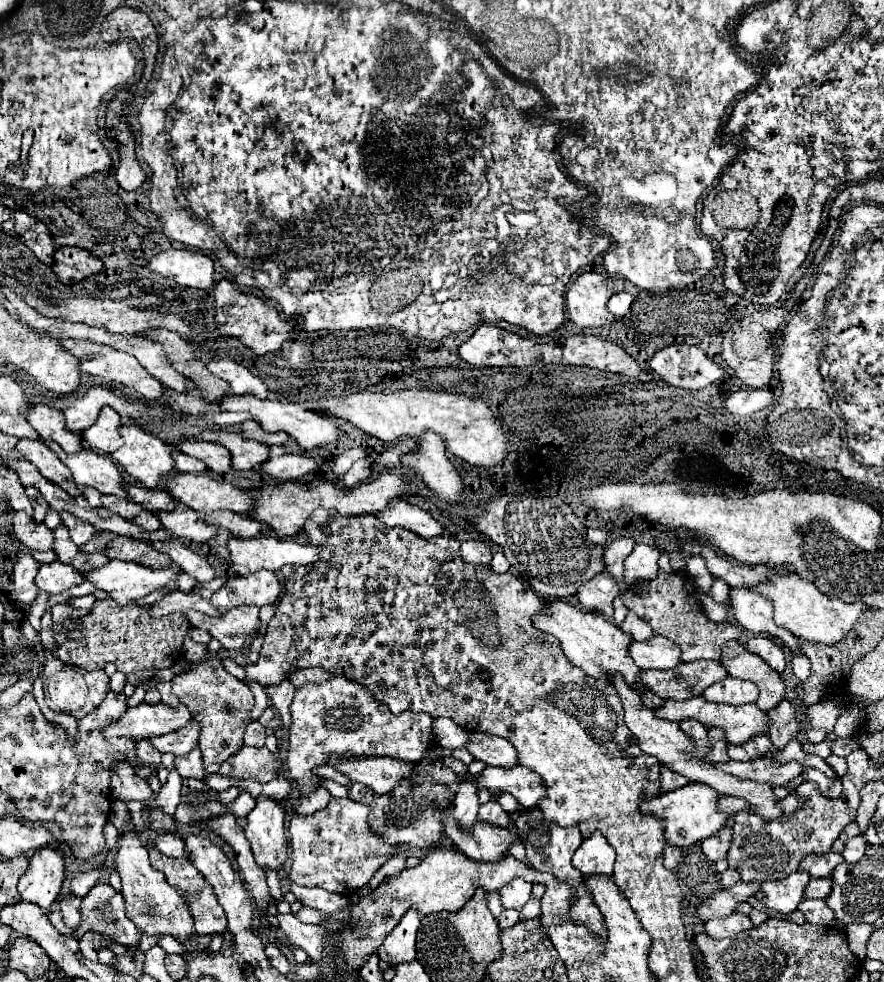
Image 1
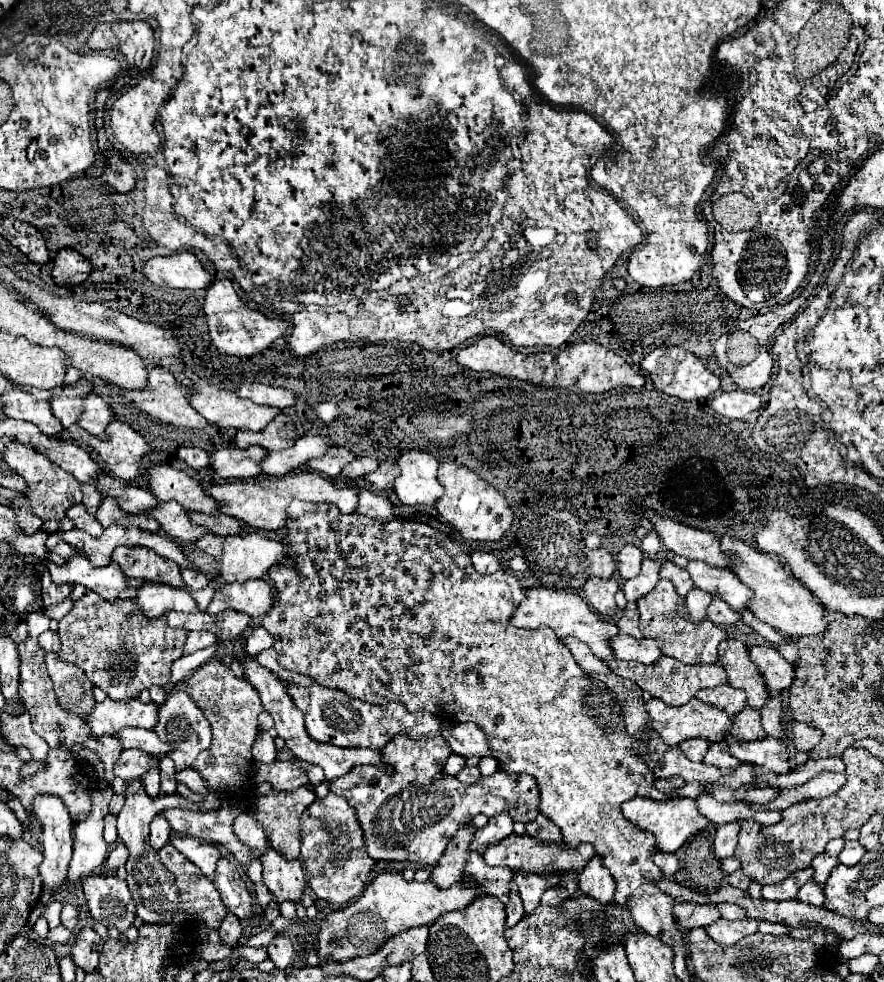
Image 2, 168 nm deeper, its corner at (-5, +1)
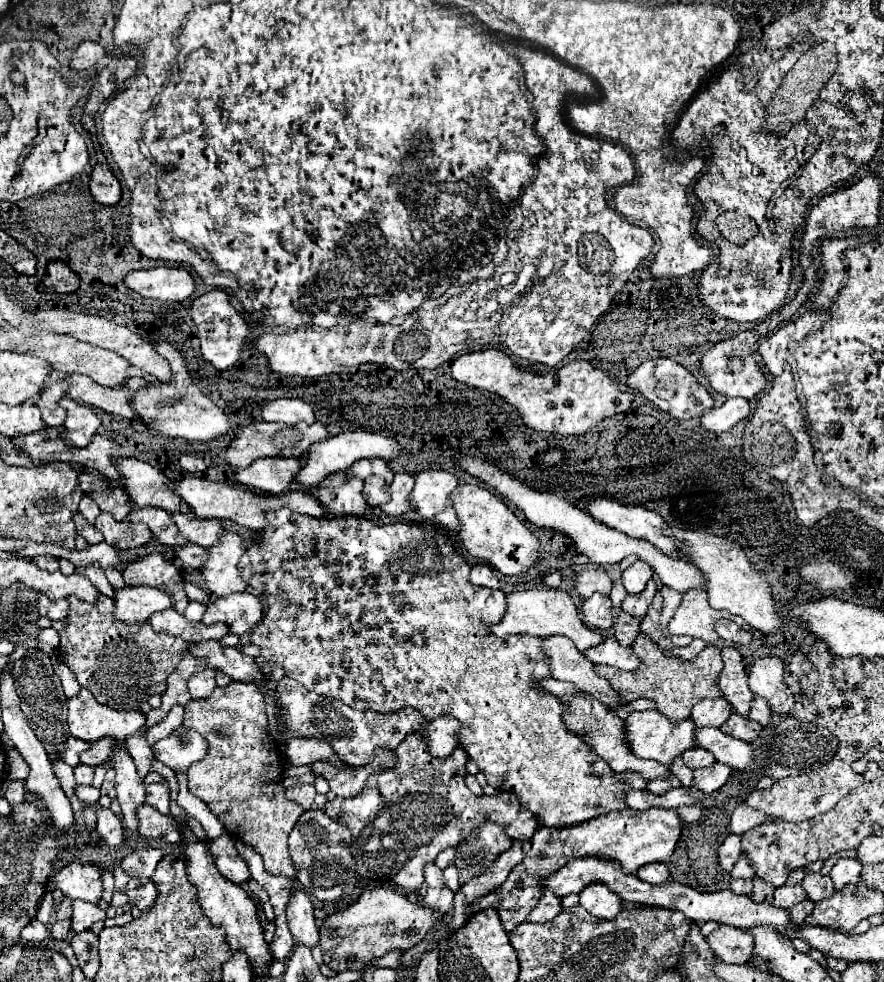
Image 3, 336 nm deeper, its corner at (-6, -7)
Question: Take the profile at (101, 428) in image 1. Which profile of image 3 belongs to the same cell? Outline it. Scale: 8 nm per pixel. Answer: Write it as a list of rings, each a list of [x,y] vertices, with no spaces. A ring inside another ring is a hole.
[[[69,396],[61,398],[61,406],[67,410],[67,420],[63,424],[67,442],[79,448],[87,446],[89,440],[101,430],[99,414],[95,414],[93,408],[71,400]]]

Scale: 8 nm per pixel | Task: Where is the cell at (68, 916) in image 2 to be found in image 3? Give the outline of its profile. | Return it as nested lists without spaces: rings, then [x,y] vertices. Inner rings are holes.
[[[57,920],[51,926],[51,936],[55,940],[67,940],[69,938],[69,930],[71,930],[71,920]]]

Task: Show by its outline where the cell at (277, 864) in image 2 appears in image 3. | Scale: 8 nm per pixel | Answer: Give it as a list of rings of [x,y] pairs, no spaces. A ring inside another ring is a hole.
[[[293,888],[289,894],[289,904],[287,904],[287,924],[289,930],[295,938],[295,942],[301,942],[305,946],[315,946],[319,942],[319,930],[315,926],[315,916],[313,916],[313,904],[307,892],[301,888]]]

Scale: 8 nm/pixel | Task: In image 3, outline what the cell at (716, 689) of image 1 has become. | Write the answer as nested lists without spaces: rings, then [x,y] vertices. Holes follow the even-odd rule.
[[[715,698],[715,700],[701,700],[693,706],[691,720],[703,728],[703,726],[723,726],[727,718],[733,714],[731,704],[725,698]]]

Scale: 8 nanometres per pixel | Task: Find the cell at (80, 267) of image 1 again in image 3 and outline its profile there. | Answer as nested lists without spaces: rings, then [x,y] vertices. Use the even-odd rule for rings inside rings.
[[[53,260],[47,264],[47,274],[41,280],[45,288],[53,288],[55,292],[69,294],[77,290],[77,272],[69,268],[67,262],[63,260]]]

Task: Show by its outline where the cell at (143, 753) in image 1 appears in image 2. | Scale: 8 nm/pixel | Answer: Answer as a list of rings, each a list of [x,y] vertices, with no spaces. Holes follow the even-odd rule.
[[[124,750],[118,760],[114,762],[114,776],[120,776],[120,778],[140,778],[148,768],[150,768],[152,760],[146,752],[142,750]]]

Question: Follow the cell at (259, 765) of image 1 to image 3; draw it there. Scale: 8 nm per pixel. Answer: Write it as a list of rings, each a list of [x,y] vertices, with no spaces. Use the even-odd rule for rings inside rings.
[[[295,784],[295,786],[289,786],[285,790],[285,796],[293,802],[299,802],[305,810],[309,810],[313,806],[315,788],[313,788],[313,784]]]

